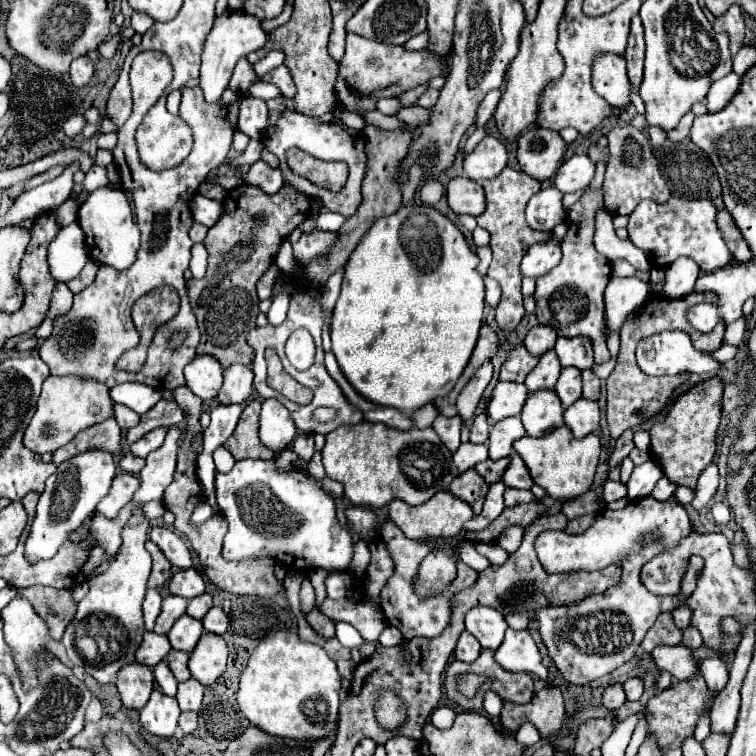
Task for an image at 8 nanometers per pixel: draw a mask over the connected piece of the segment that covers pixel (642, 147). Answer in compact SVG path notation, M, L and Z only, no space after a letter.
M624 123L616 125L608 131L608 147L610 147L610 161L606 167L604 175L604 199L606 199L606 209L612 215L630 215L634 207L644 201L652 199L656 203L666 203L670 197L670 191L660 175L658 161L652 155L650 139L636 127Z

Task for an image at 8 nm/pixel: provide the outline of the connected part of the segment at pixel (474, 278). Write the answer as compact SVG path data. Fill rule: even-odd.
M406 205L398 213L394 213L390 217L382 217L372 225L372 229L364 235L364 239L360 241L356 251L350 255L350 261L348 261L346 271L344 271L342 291L340 291L340 297L338 297L336 307L334 307L332 329L330 329L332 353L336 355L336 361L342 369L342 373L346 375L346 379L350 381L350 385L356 387L356 391L364 399L378 403L378 405L384 405L384 407L396 407L402 413L412 415L420 407L434 403L436 397L444 397L454 389L456 381L460 379L464 367L470 361L470 355L474 351L478 331L480 331L480 325L484 319L484 283L482 283L482 275L476 271L476 265L478 265L478 257L470 251L462 233L444 215L440 215L436 209L430 209L426 205Z

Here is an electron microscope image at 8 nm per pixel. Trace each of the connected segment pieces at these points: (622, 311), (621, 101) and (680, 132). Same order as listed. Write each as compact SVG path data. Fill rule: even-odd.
M612 277L606 287L604 313L608 335L618 331L626 317L648 299L648 285L636 277Z
M598 55L594 63L592 77L594 91L604 97L614 107L628 107L630 101L630 81L626 75L626 61L618 55Z
M690 111L690 113L686 113L686 115L684 115L684 119L678 123L678 127L676 127L674 131L670 131L670 133L668 133L668 139L670 139L670 141L682 141L684 137L688 137L694 117L696 117L696 115L694 115L692 111Z

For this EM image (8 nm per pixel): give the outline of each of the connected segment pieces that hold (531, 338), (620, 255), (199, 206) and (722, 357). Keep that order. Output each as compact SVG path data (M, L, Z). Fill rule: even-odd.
M536 325L530 329L530 333L524 339L524 345L528 349L528 353L532 353L534 357L544 355L546 351L554 349L554 343L558 339L556 329L552 327L544 327L544 325Z
M600 211L596 215L596 235L594 235L594 245L596 249L608 257L610 261L616 259L624 259L630 265L634 265L640 271L648 271L652 269L652 263L648 261L646 253L642 249L638 249L634 243L630 241L622 241L616 237L614 227L612 227L612 215L608 211Z
M196 195L192 199L192 215L194 215L194 221L206 225L206 227L212 227L220 215L222 215L222 203L220 201L212 201L212 199L206 199L202 195Z
M722 345L718 351L714 351L712 355L720 361L720 363L728 363L734 355L738 353L738 347L730 347L730 345Z

